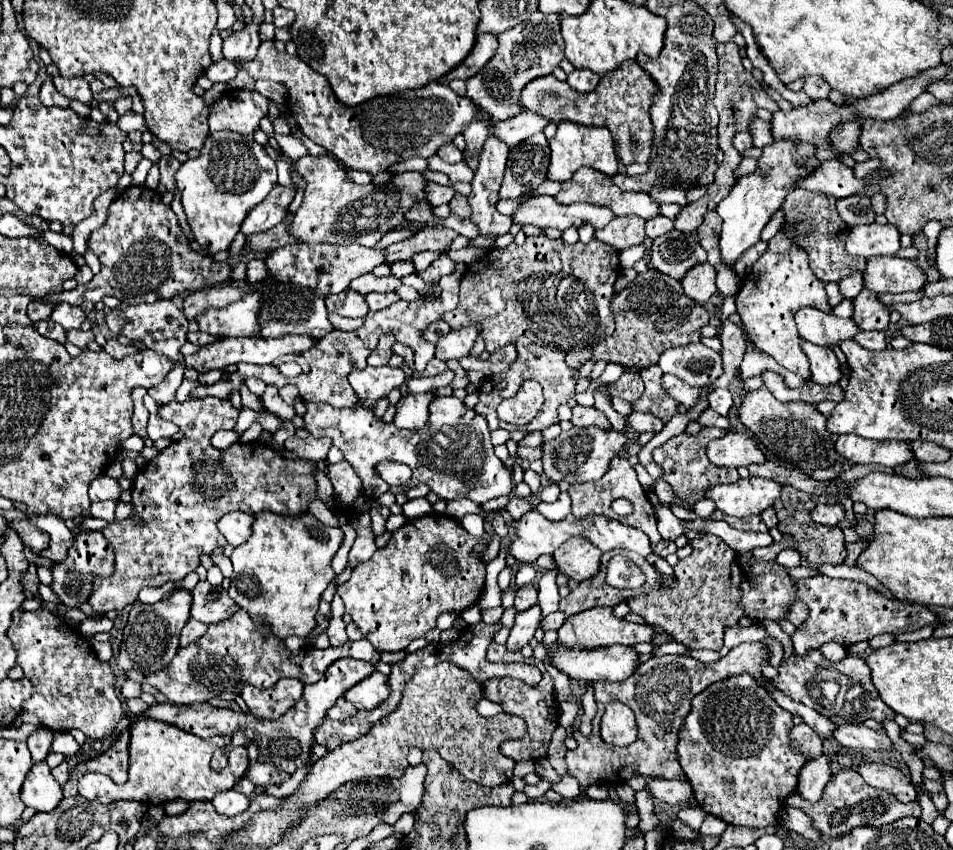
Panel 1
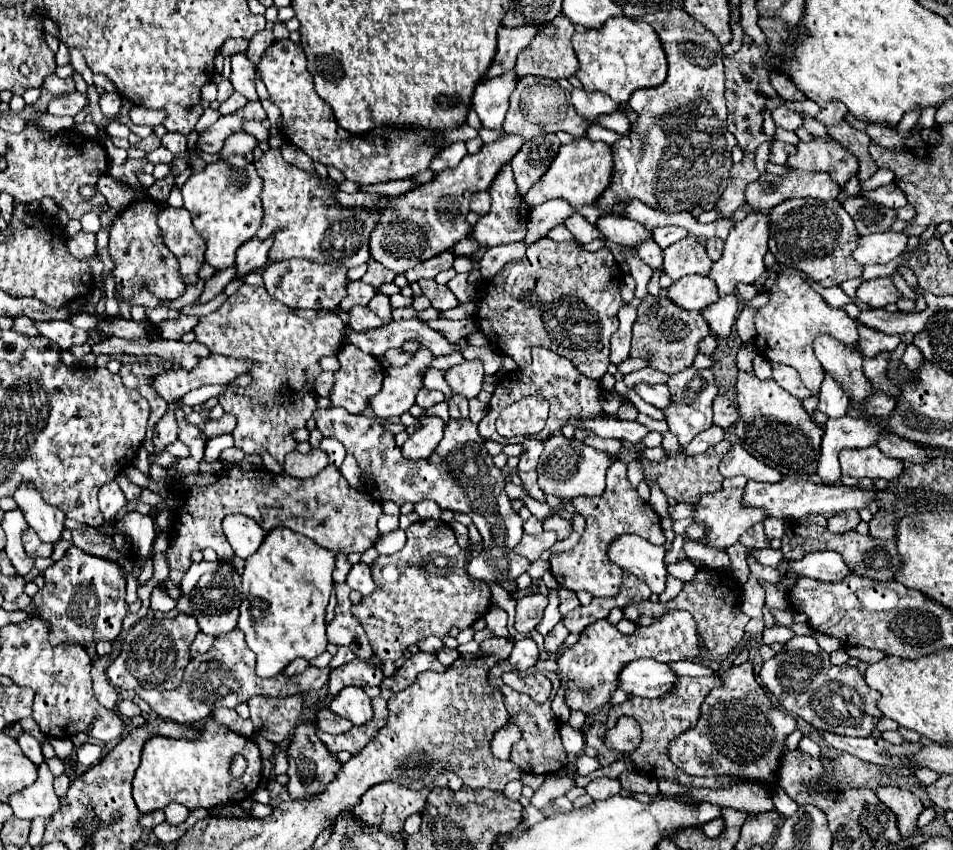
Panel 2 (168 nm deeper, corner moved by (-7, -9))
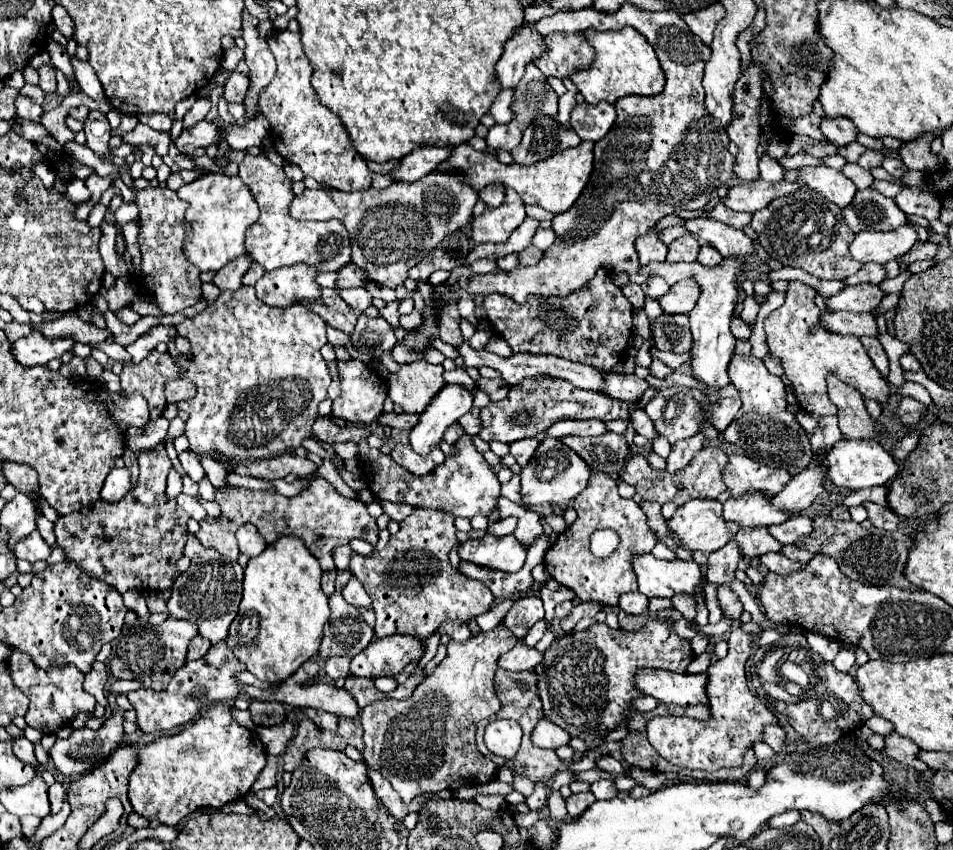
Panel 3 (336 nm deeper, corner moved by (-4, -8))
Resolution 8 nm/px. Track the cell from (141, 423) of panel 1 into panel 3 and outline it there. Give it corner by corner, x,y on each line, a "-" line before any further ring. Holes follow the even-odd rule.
154,349
140,365
126,365
122,369
120,385
128,395
142,395
148,401
150,419
158,419
166,405
164,385
170,377
182,377
182,373
184,369
172,361
170,353
158,353

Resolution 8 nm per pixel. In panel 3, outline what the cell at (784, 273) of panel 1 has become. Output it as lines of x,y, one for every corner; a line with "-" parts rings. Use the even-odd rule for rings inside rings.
790,281
784,305
764,319
770,353
782,359
786,377
792,381
792,387
796,391
798,405
812,415
836,415
838,409
828,397
828,375
836,375
840,381
860,391
864,401
874,399
880,405
886,405
890,397
890,385
880,377
868,353
864,353
864,347
858,337
844,337
828,333
824,329
816,329
812,333
812,329
820,321
820,309
814,303
814,295
816,291
812,287
800,281

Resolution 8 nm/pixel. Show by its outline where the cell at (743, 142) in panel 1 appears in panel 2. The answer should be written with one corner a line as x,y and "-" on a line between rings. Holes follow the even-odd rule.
765,142
765,144
761,144
759,148
757,148
757,152
755,152
755,164
757,164
757,168
761,170
761,174
765,172
765,164
767,164
767,160
769,160
769,142

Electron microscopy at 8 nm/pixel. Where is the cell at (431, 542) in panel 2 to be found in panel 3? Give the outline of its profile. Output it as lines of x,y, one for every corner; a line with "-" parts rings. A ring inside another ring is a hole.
414,509
404,521
400,521
400,531
390,537
388,545
380,551
372,551
370,555
352,553
350,557
350,573
364,585
366,593
372,597
374,613
376,613
376,637
388,635
418,635
420,639
430,637
444,621
470,621
484,611
488,611
494,603
490,589
482,581
474,581
450,567
448,553
458,543
454,517
436,511
436,509

